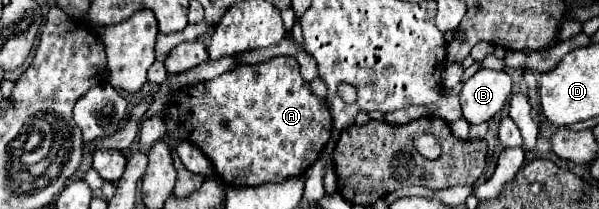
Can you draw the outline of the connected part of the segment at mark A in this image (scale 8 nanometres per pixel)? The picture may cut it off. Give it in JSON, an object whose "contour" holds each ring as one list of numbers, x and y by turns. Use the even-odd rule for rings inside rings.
{"contour":[[272,57,256,65,234,67,212,81,202,81,178,95,172,95,164,113,168,113,168,131,180,141,186,141,190,135,190,143,200,147,212,161,218,177,222,175,226,183,236,187,262,185,270,181,278,183,286,177,302,175,310,165,314,165,314,161,318,161,332,135,328,105,310,91,310,83,302,79,300,65,294,57]]}

